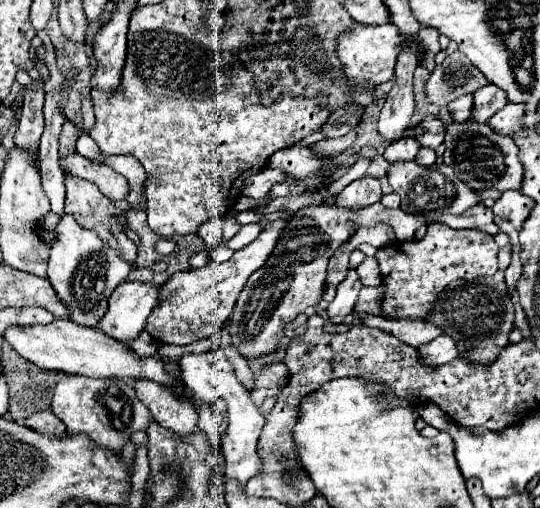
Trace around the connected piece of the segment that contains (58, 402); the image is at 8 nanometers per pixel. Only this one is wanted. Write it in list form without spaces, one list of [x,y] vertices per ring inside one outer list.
[[[66,374],[54,388],[52,412],[66,424],[68,434],[86,432],[96,444],[120,452],[134,430],[146,430],[150,424],[148,408],[138,400],[132,386],[114,378],[90,378]]]

